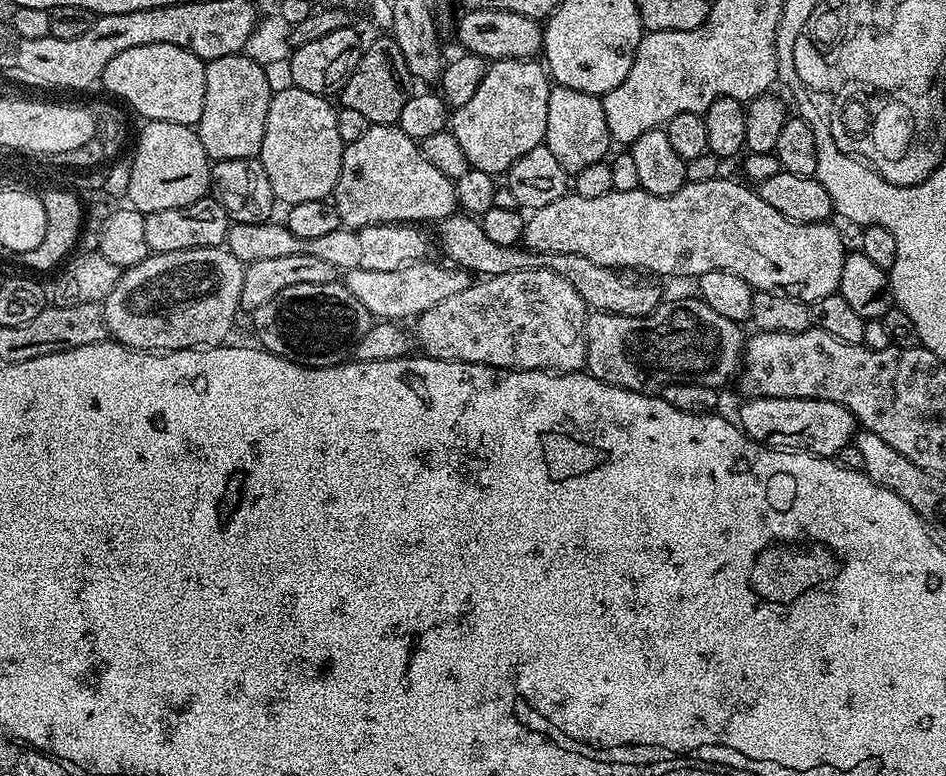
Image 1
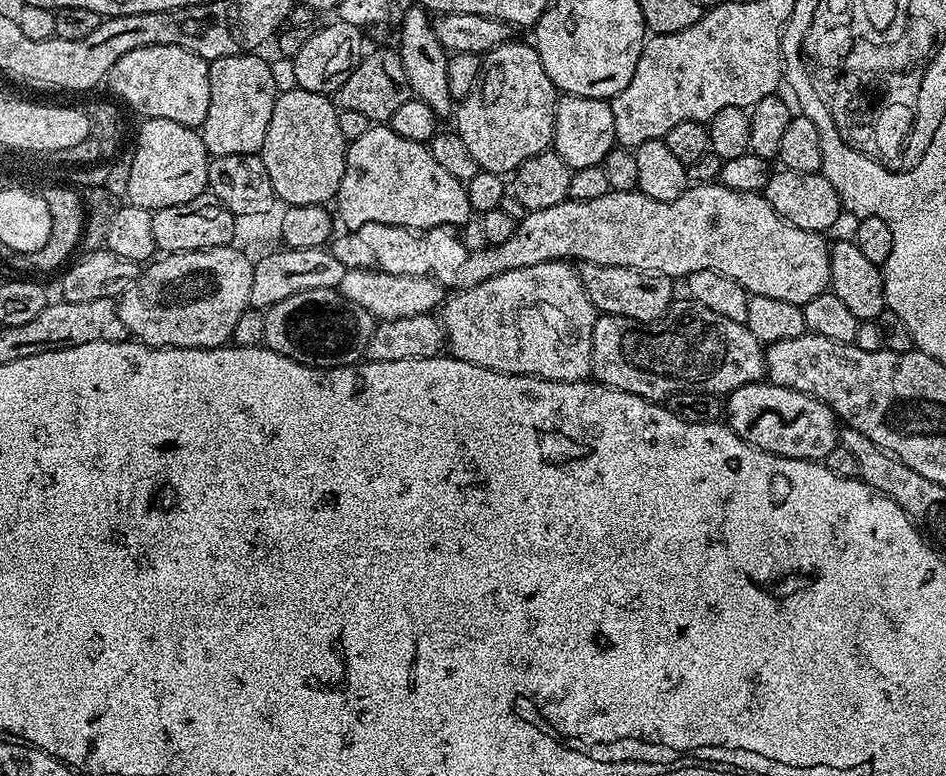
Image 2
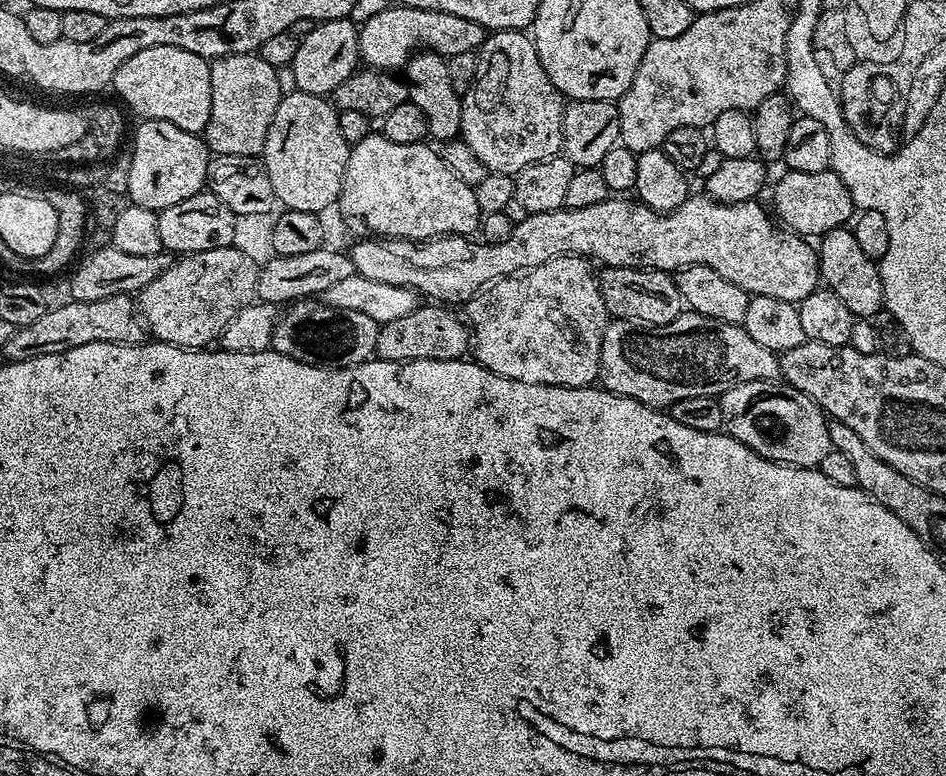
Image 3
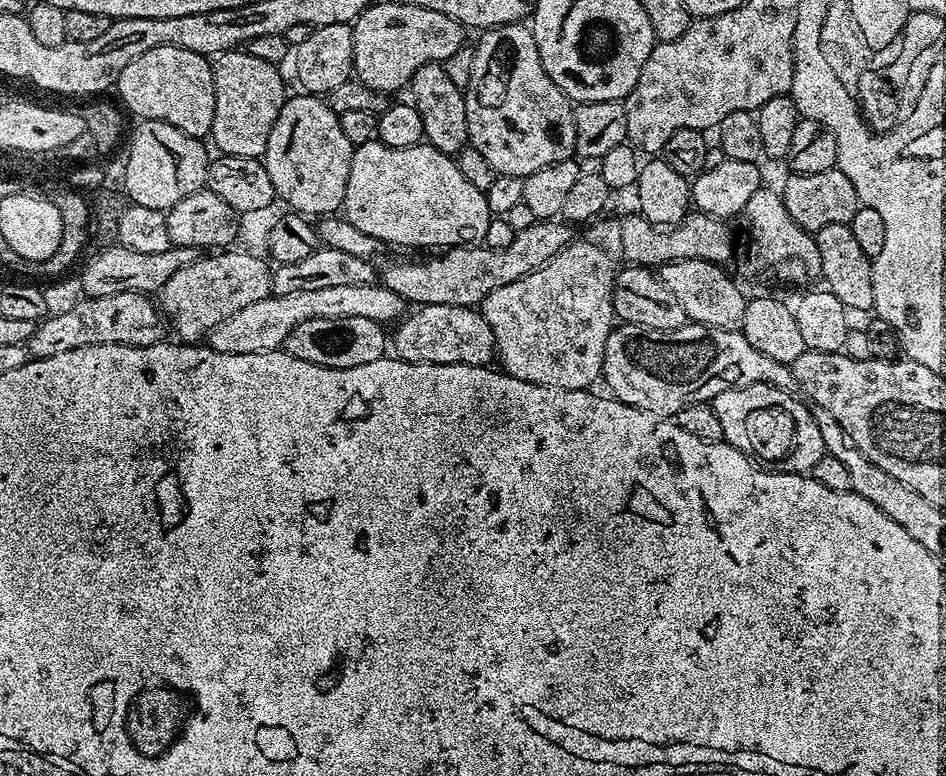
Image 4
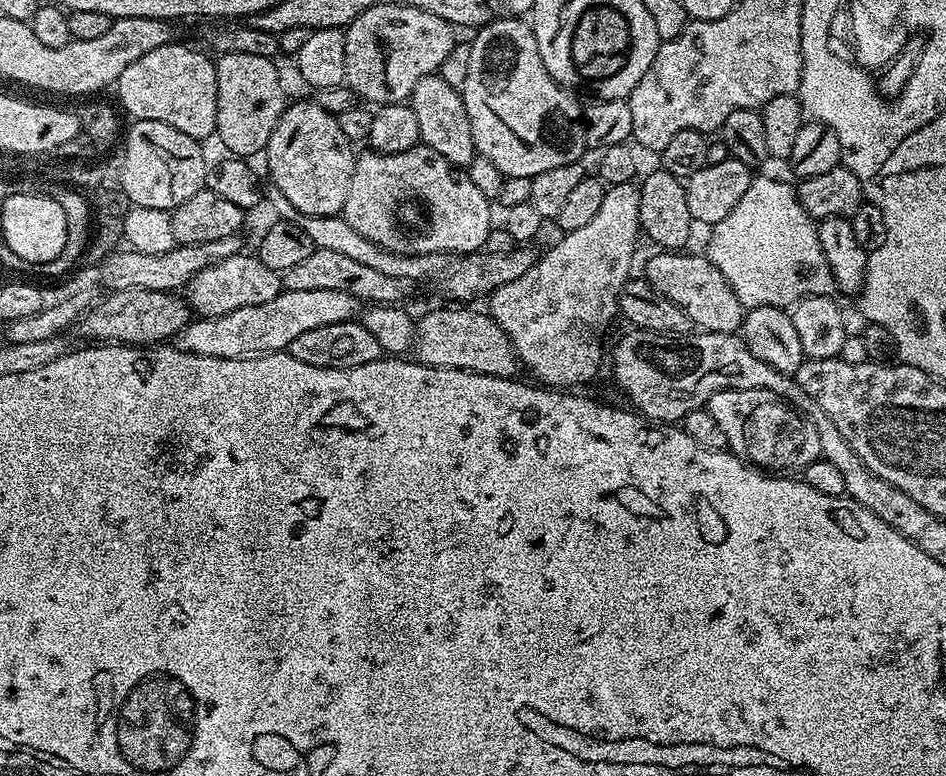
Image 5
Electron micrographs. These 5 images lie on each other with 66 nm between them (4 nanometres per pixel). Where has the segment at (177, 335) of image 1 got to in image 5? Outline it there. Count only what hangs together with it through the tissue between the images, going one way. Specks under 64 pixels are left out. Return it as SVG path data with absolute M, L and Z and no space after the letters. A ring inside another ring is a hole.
M237 254L214 266L206 266L206 270L198 270L198 274L190 278L186 285L186 299L197 317L230 314L230 310L242 310L242 306L262 306L262 302L270 302L270 298L282 291L281 273L270 270L259 255L244 255Z

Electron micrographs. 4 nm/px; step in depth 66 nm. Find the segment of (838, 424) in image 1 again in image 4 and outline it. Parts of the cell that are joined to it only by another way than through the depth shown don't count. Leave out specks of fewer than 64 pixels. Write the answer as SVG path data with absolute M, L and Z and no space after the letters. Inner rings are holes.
M751 384L722 390L710 403L718 414L724 440L773 469L808 474L825 454L818 422L814 422L814 414L800 396L791 396L769 384Z

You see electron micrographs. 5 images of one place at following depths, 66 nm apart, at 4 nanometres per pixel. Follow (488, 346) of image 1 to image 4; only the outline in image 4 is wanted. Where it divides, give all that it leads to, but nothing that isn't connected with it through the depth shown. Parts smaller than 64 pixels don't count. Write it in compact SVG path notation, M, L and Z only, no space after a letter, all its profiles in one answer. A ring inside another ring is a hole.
M573 239L572 243L567 244L554 258L550 258L538 270L510 282L506 286L498 286L486 299L481 300L478 311L484 315L490 330L494 334L496 343L496 356L498 357L499 367L508 375L518 378L522 382L530 382L538 386L547 388L565 388L566 390L588 390L593 387L592 383L601 379L604 370L604 355L606 354L606 338L612 333L614 327L614 313L612 310L612 287L616 285L616 273L618 264L612 261L612 256L600 244L595 244L592 240Z

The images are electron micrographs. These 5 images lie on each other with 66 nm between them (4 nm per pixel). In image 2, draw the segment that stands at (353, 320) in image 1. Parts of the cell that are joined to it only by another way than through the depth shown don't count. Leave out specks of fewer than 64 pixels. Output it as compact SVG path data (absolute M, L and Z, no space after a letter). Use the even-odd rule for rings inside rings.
M334 288L290 294L290 298L282 298L282 302L263 309L262 315L263 347L311 368L341 368L361 363L368 350L370 334L377 325L369 312L362 310L362 306L354 306L354 302Z

